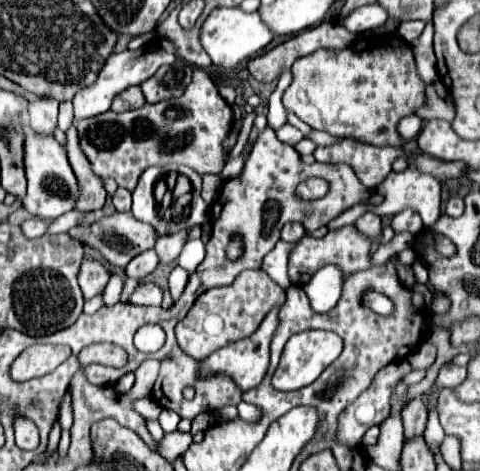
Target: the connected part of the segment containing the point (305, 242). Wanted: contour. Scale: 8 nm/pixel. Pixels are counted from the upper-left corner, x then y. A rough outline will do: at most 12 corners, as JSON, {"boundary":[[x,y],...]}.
{"boundary":[[353,224],[319,240],[305,236],[289,256],[291,284],[339,266],[343,280],[367,270],[371,242]]}

